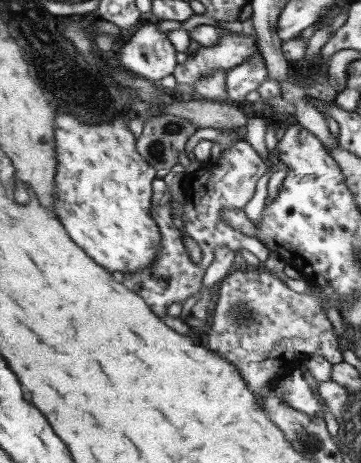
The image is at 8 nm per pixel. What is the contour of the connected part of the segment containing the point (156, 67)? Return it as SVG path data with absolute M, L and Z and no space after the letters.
M145 21L114 56L123 68L158 83L163 77L174 76L177 52L168 32L161 31L158 23Z

